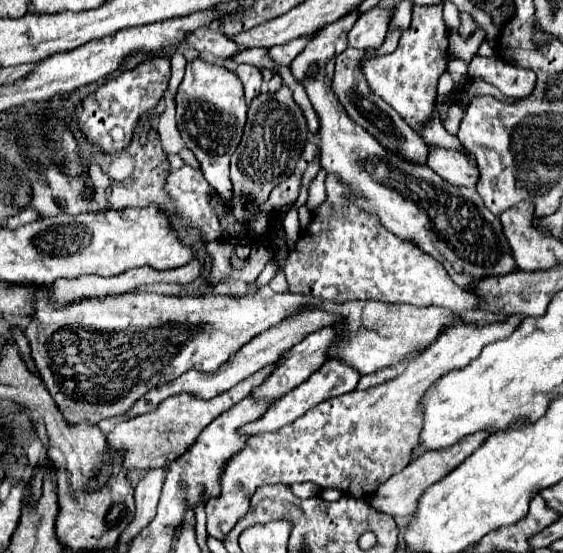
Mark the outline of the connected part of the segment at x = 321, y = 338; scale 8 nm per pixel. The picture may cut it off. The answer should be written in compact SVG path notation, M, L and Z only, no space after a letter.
M321 328L305 336L299 344L279 356L273 364L273 372L255 386L255 390L251 390L251 396L255 400L279 400L283 394L291 392L327 360L327 346L331 344L331 338L335 338L331 328Z

